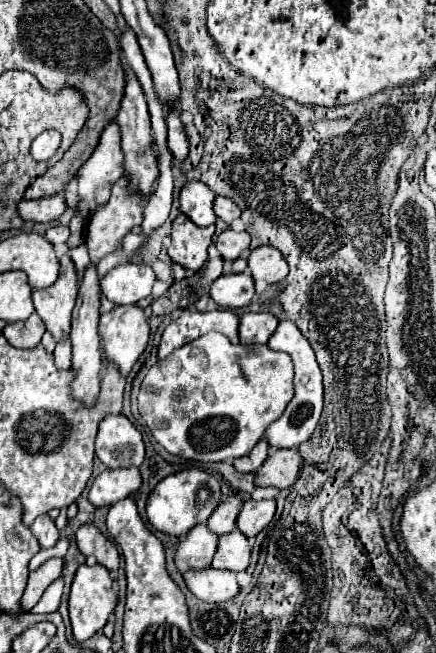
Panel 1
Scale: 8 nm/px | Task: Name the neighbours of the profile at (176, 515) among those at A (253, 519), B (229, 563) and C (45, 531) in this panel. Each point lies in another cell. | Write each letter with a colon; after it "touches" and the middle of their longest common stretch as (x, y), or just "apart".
A: apart
B: apart
C: apart

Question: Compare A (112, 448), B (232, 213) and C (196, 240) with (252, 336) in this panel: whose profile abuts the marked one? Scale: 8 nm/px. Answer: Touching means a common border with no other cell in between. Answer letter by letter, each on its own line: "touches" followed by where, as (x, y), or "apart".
A: apart
B: apart
C: apart

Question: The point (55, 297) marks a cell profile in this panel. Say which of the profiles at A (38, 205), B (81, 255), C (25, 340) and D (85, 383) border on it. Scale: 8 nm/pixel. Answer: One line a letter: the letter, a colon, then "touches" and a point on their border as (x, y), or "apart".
A: apart
B: touches (74, 264)
C: touches (41, 319)
D: touches (74, 305)

